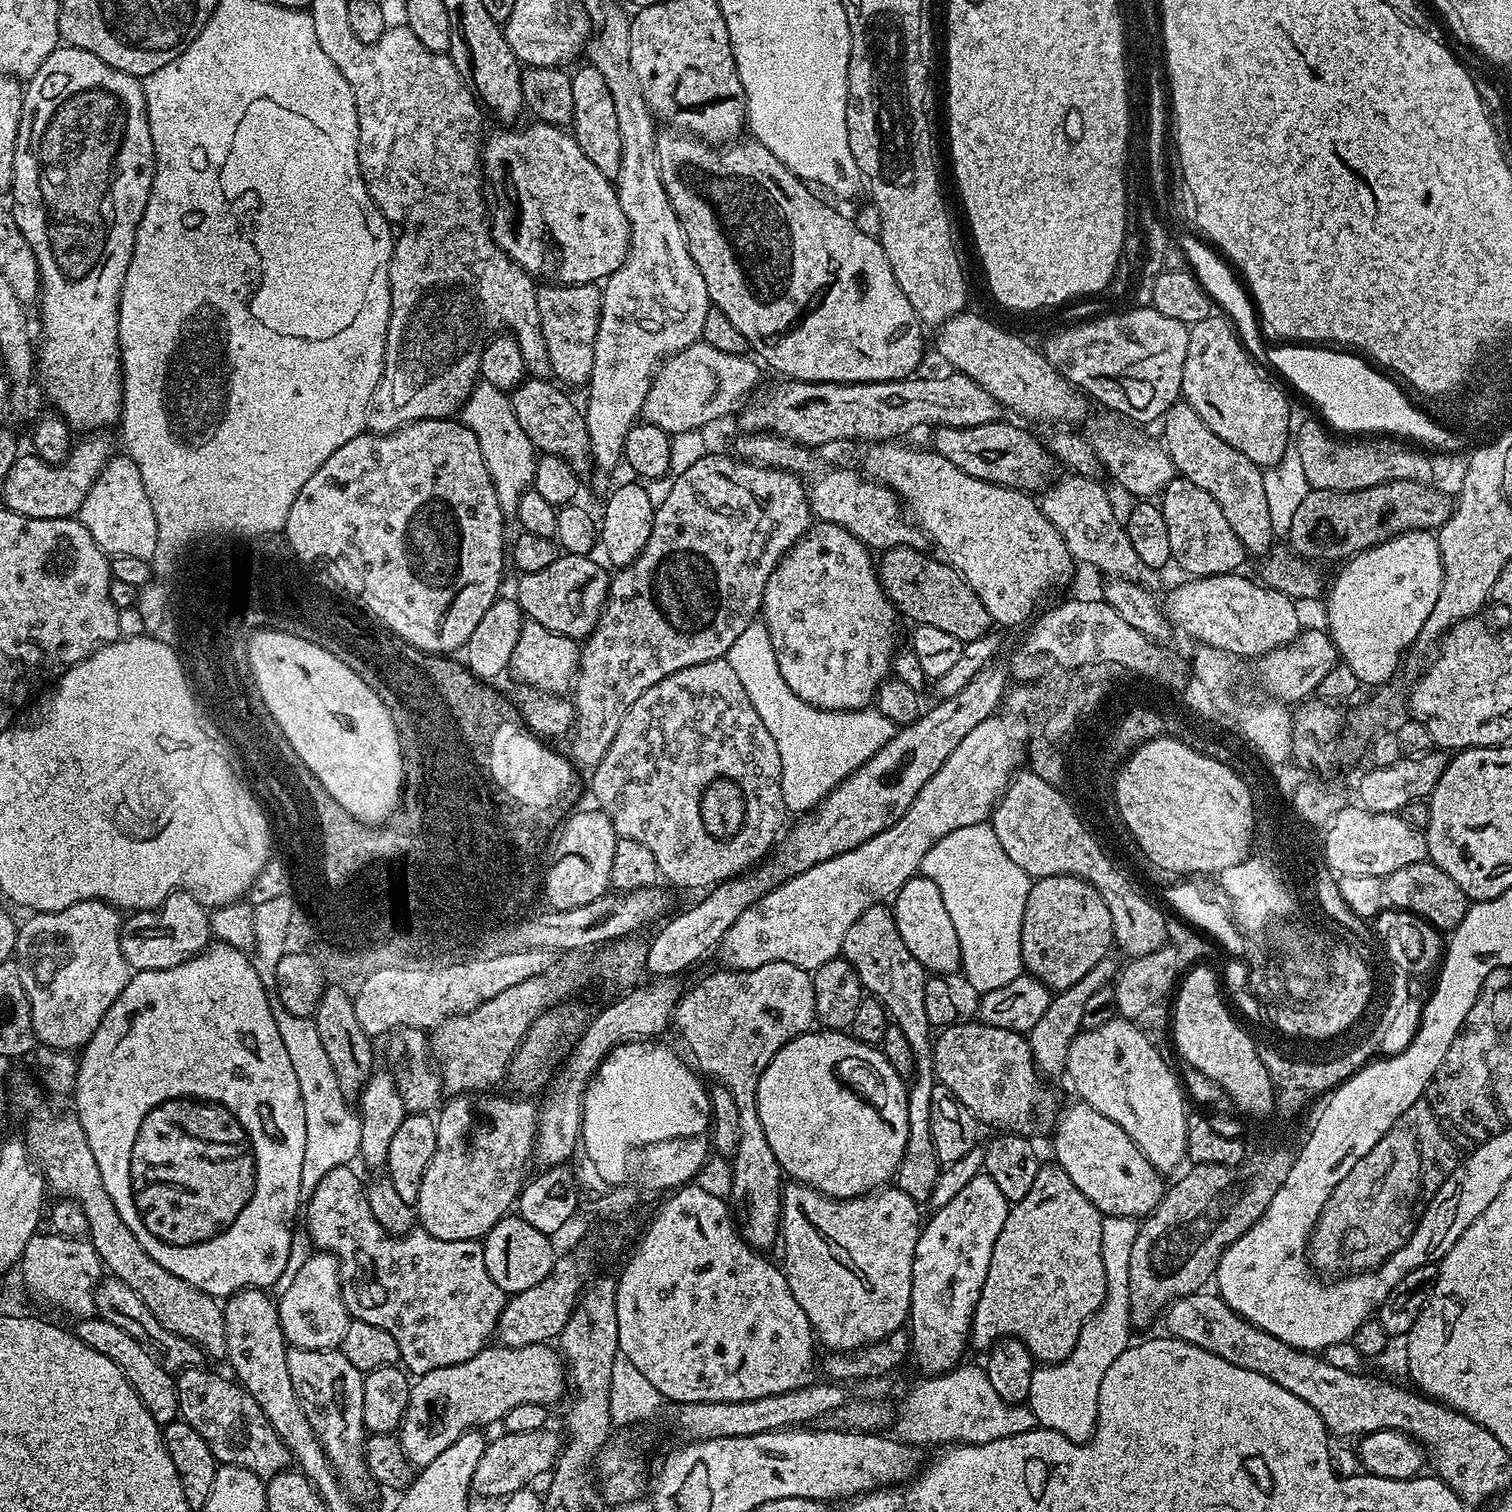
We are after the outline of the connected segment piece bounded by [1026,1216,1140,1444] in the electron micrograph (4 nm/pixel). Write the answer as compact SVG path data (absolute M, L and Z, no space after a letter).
M1104 1216L1102 1222L1102 1262L1106 1266L1106 1298L1102 1306L1082 1326L1074 1350L1062 1362L1037 1367L1030 1378L1030 1394L1026 1405L1041 1428L1048 1428L1057 1436L1070 1438L1076 1444L1085 1443L1096 1429L1098 1414L1098 1386L1102 1386L1102 1374L1110 1370L1114 1358L1130 1346L1128 1331L1133 1331L1130 1314L1130 1250L1134 1247L1134 1238L1138 1238L1140 1220L1134 1216Z

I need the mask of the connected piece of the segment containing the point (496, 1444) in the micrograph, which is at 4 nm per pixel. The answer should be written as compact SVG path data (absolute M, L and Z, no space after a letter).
M545 1426L526 1433L510 1433L505 1431L502 1436L496 1436L487 1441L482 1450L482 1459L478 1461L478 1470L474 1470L472 1492L485 1496L488 1500L499 1501L514 1495L518 1490L529 1487L540 1475L551 1473L556 1467L556 1459L560 1457L562 1436L551 1432L551 1427Z

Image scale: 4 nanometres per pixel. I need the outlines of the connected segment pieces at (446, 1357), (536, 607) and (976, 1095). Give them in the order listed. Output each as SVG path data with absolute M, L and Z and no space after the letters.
M345 1166L330 1170L330 1174L326 1174L326 1178L322 1178L322 1182L318 1182L318 1186L306 1200L308 1239L313 1249L331 1252L336 1261L340 1263L340 1289L349 1317L352 1320L370 1322L370 1326L378 1326L381 1330L386 1330L386 1334L391 1334L394 1337L394 1342L398 1342L400 1364L416 1378L424 1376L430 1370L442 1370L446 1366L454 1366L458 1362L466 1362L470 1358L474 1358L474 1354L478 1354L482 1349L489 1347L490 1337L493 1335L498 1318L506 1303L505 1292L498 1286L498 1282L494 1282L494 1278L490 1278L490 1270L486 1270L483 1243L480 1240L434 1238L426 1229L419 1226L413 1228L411 1232L407 1232L405 1236L389 1236L386 1230L382 1230L382 1226L378 1226L378 1218L374 1218L374 1210L370 1210L365 1181L363 1179L360 1181L356 1177L354 1169L355 1167Z
M560 554L554 562L550 562L550 566L546 566L546 570L523 573L519 577L521 580L517 582L516 593L514 593L514 599L520 605L520 611L528 620L546 626L546 630L557 632L560 636L587 638L595 628L600 617L600 610L604 607L605 600L608 599L610 583L609 573L604 573L594 561L595 559L587 556Z
M957 1022L935 1037L932 1046L935 1079L947 1086L981 1125L998 1124L1009 1133L1029 1138L1047 1137L1058 1123L1062 1104L1056 1101L1054 1089L1040 1084L1042 1076L1032 1057L1027 1035L973 1023Z

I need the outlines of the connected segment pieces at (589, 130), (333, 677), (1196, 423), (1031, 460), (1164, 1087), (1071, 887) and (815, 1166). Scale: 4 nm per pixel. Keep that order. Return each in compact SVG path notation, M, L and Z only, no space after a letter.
M585 66L571 73L574 86L574 118L570 131L575 136L578 146L582 146L582 154L598 166L604 175L612 178L620 171L622 162L622 134L618 130L618 110L614 108L614 98L610 94L610 86L606 86L606 78L597 68Z
M264 626L260 628L261 632L251 634L248 643L248 660L251 667L251 679L254 681L255 691L262 701L267 715L271 717L281 734L288 740L290 746L296 753L296 759L305 769L312 772L314 778L325 787L326 793L338 802L338 806L344 808L354 818L362 823L379 826L386 825L393 819L396 813L401 811L400 791L405 791L404 771L400 769L400 760L404 757L403 747L398 746L398 741L392 737L392 727L386 726L386 717L384 712L376 712L376 696L368 696L368 688L360 688L360 680L352 677L352 672L336 672L336 664L328 664L328 656L320 656L323 649L321 645L300 637L289 630L281 630L276 626Z
M1177 402L1164 413L1164 436L1162 443L1172 459L1172 467L1183 479L1194 482L1194 486L1202 486L1222 506L1222 515L1227 524L1234 529L1234 534L1244 544L1245 553L1252 552L1257 558L1263 558L1274 545L1274 533L1270 526L1270 509L1266 503L1266 490L1262 487L1264 474L1261 468L1246 454L1234 450L1202 418L1198 418L1198 410L1187 402Z
M997 422L982 426L970 426L969 428L937 427L933 431L936 433L932 436L931 447L939 456L946 458L954 466L958 466L958 470L962 470L979 480L985 480L991 484L1001 484L1004 488L1019 488L1021 492L1029 494L1036 494L1036 491L1039 493L1041 490L1047 489L1057 475L1057 473L1055 474L1056 468L1058 469L1056 457L1048 451L1048 447L1039 435L1034 436L1016 424L1004 423Z
M1113 1018L1098 1026L1097 1029L1082 1030L1074 1038L1068 1055L1066 1076L1072 1079L1076 1092L1081 1101L1089 1104L1094 1110L1106 1114L1110 1122L1118 1122L1126 1134L1138 1146L1138 1150L1161 1174L1169 1174L1180 1163L1185 1163L1188 1147L1188 1113L1186 1093L1181 1081L1172 1073L1172 1068L1160 1057L1160 1052L1144 1037L1140 1028L1135 1028L1133 1021L1128 1018Z
M1041 876L1033 883L1022 918L1022 962L1025 973L1040 979L1049 989L1061 992L1074 986L1074 982L1079 982L1097 962L1102 962L1113 944L1110 910L1106 910L1106 902L1102 902L1102 894L1098 894L1094 886L1078 876Z
M809 1030L803 1032L798 1038L786 1042L778 1054L766 1066L764 1073L760 1075L758 1090L756 1091L756 1105L758 1106L758 1118L762 1120L762 1126L766 1130L766 1142L770 1150L774 1150L774 1158L778 1158L781 1173L791 1178L797 1184L806 1184L815 1192L824 1196L832 1196L835 1200L849 1200L855 1196L867 1196L868 1193L877 1191L889 1183L896 1175L896 1168L902 1160L902 1154L906 1150L908 1141L908 1090L906 1080L901 1073L891 1064L883 1051L875 1044L864 1044L855 1040L847 1031Z

